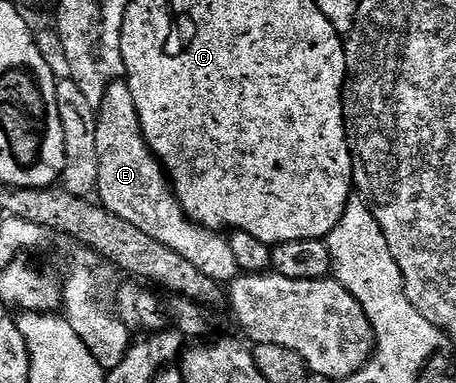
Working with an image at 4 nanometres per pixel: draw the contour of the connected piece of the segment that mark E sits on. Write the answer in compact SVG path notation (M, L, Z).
M126 81L109 85L103 103L97 109L95 136L99 162L98 202L102 203L105 209L109 209L109 213L117 213L117 217L129 221L129 225L149 233L149 237L161 241L161 245L165 245L168 249L174 249L180 257L186 257L191 264L197 265L197 269L201 269L201 273L205 273L205 277L213 277L213 281L224 285L231 284L241 272L236 258L233 257L233 248L229 245L228 236L217 231L208 231L207 228L197 225L185 213L185 209L181 209L179 199L175 196L175 188L171 186L171 181L163 170L163 164L155 158L151 146L145 141L137 109L133 105L133 93L129 93Z

